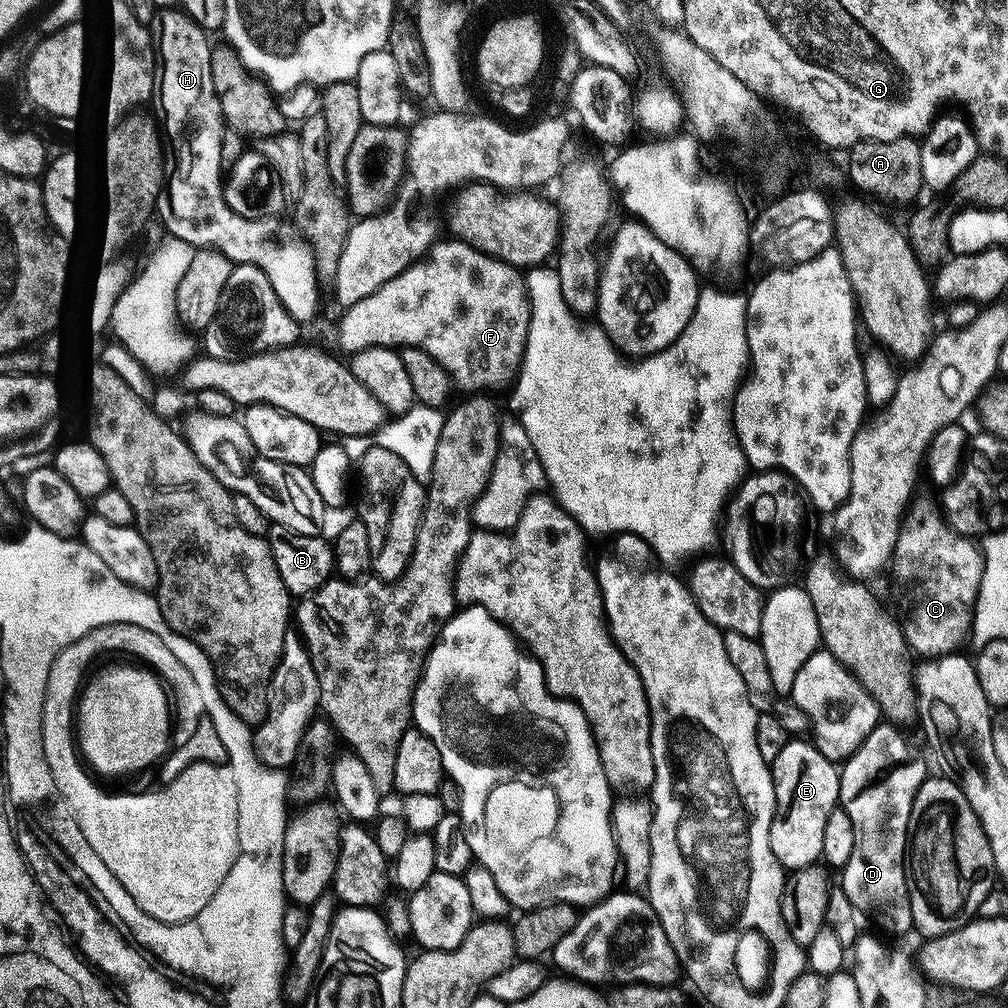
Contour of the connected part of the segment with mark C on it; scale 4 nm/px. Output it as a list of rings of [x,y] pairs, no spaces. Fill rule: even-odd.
[[[911,507],[901,523],[900,536],[890,564],[897,584],[904,590],[908,610],[902,627],[909,647],[921,656],[935,658],[951,655],[971,633],[972,613],[975,611],[978,590],[984,573],[984,557],[981,549],[969,537],[956,533],[946,523],[937,507]]]

